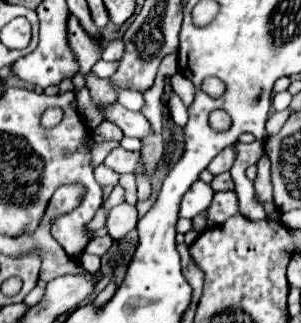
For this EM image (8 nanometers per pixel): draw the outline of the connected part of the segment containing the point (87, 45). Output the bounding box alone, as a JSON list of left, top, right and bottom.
[69,16,107,72]

